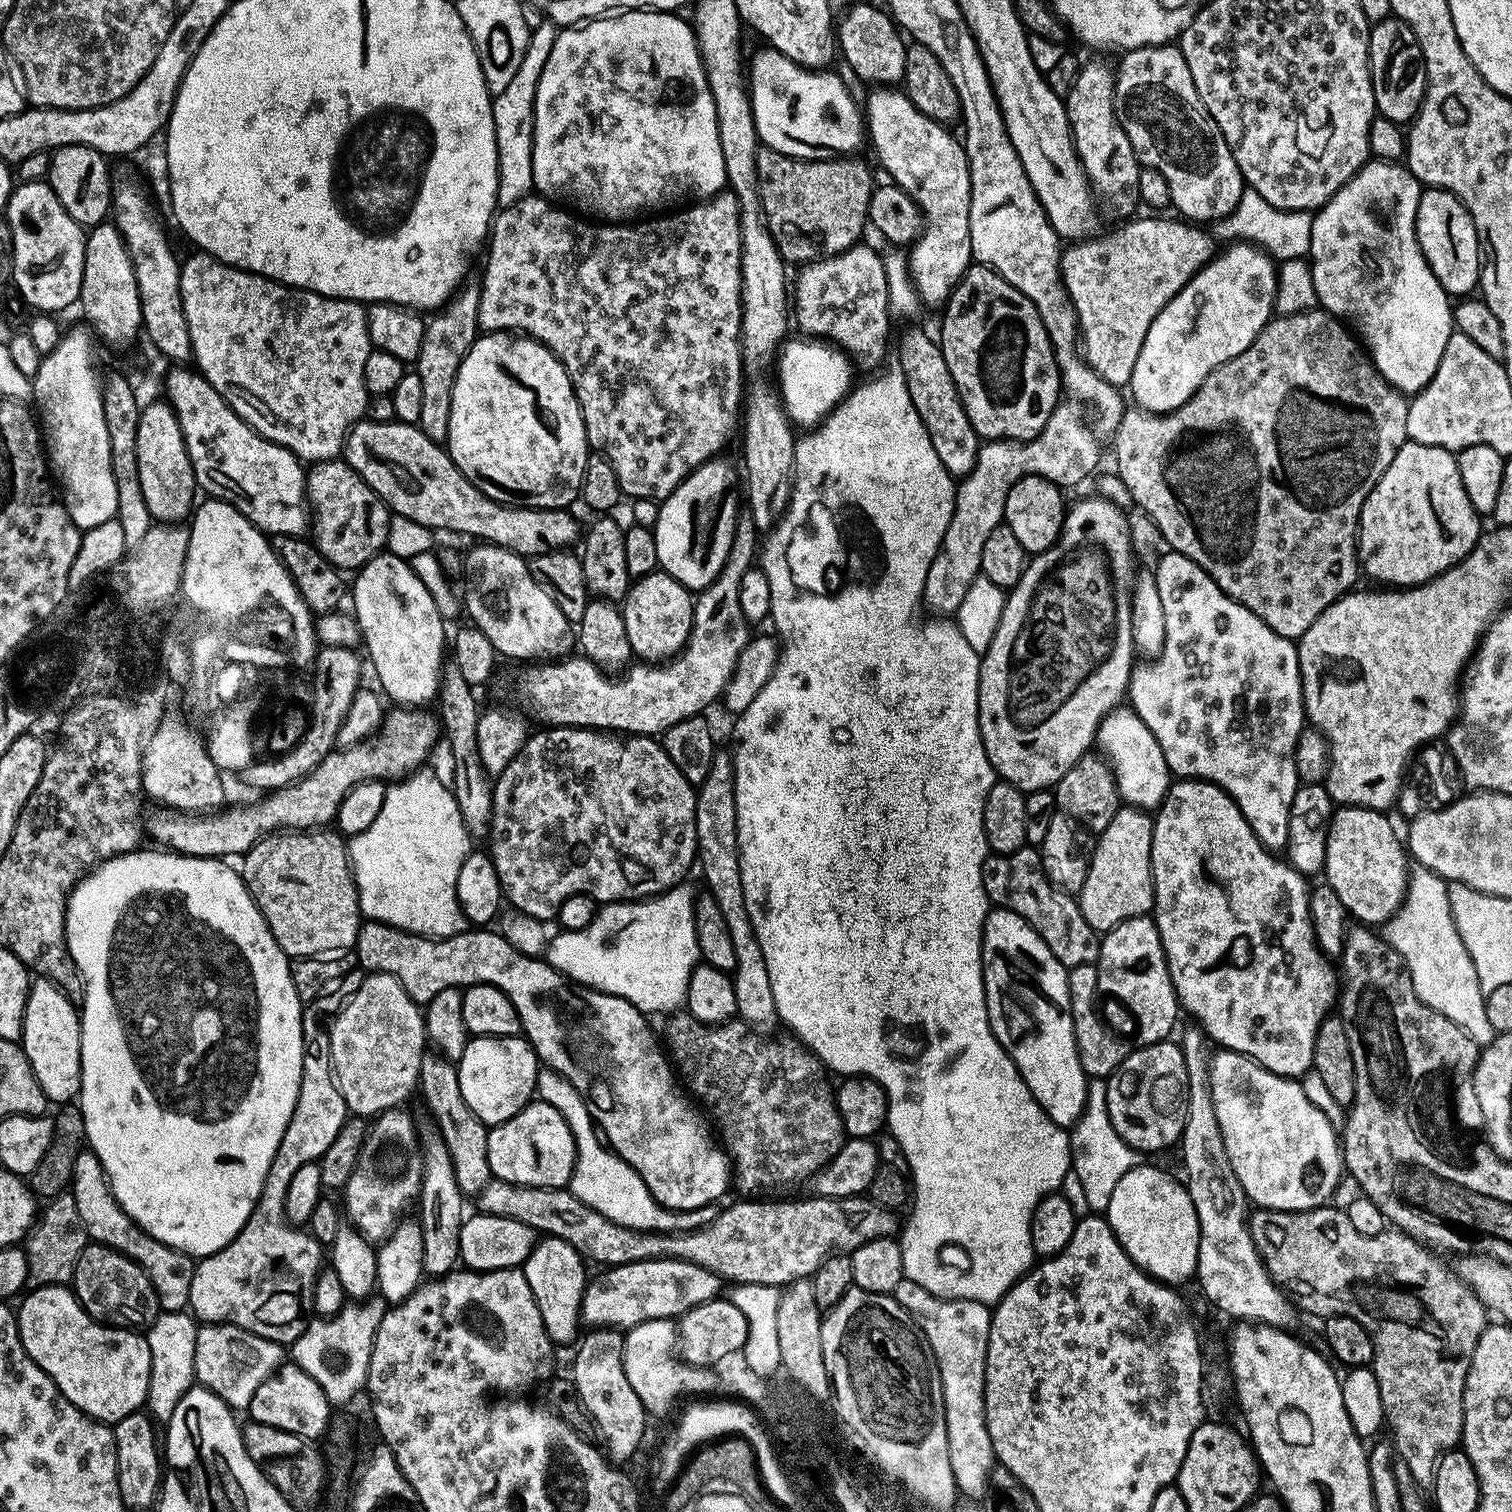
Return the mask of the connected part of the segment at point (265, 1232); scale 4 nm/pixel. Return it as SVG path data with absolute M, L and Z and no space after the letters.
M341 991L332 992L303 1009L304 1053L298 1102L286 1134L278 1142L274 1162L266 1170L262 1194L244 1229L222 1250L197 1263L190 1286L188 1308L201 1321L232 1324L283 1346L291 1346L306 1330L313 1311L315 1282L326 1260L325 1249L312 1233L286 1218L286 1190L300 1167L319 1162L330 1150L330 1142L338 1138L338 1130L350 1116L332 1073L329 1036L330 1017L339 1011L343 998Z

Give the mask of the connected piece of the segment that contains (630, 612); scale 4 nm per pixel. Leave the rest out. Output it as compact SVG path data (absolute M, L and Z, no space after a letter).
M657 570L639 577L622 601L626 638L630 638L633 657L644 662L663 662L681 652L692 635L693 607L693 593L679 584L669 572Z

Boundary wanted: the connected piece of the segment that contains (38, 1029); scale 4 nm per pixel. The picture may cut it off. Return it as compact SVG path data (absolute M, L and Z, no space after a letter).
M49 980L31 981L20 1040L26 1058L30 1058L34 1078L38 1078L38 1086L42 1086L48 1101L56 1106L75 1101L80 1094L80 1012Z

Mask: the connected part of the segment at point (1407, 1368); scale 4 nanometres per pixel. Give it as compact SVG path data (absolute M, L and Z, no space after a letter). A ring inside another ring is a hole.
M1333 1206L1323 1208L1311 1208L1305 1212L1279 1212L1269 1208L1256 1208L1249 1215L1248 1229L1252 1235L1254 1246L1270 1274L1270 1278L1278 1287L1286 1293L1293 1305L1301 1313L1309 1312L1312 1316L1323 1318L1326 1316L1349 1316L1354 1318L1354 1322L1362 1322L1374 1342L1374 1358L1370 1365L1372 1372L1378 1378L1378 1390L1382 1390L1382 1406L1384 1407L1384 1418L1387 1427L1392 1427L1391 1443L1394 1445L1395 1455L1406 1466L1410 1466L1410 1474L1426 1490L1431 1490L1436 1477L1436 1463L1448 1452L1453 1451L1461 1443L1464 1435L1464 1391L1466 1390L1466 1378L1474 1358L1474 1346L1478 1346L1478 1338L1482 1330L1486 1327L1486 1309L1484 1303L1472 1292L1468 1284L1462 1283L1460 1277L1456 1275L1451 1267L1448 1268L1433 1254L1421 1241L1406 1232L1399 1230L1385 1230L1377 1236L1367 1236L1358 1234L1354 1226L1350 1223L1347 1211L1340 1212Z

